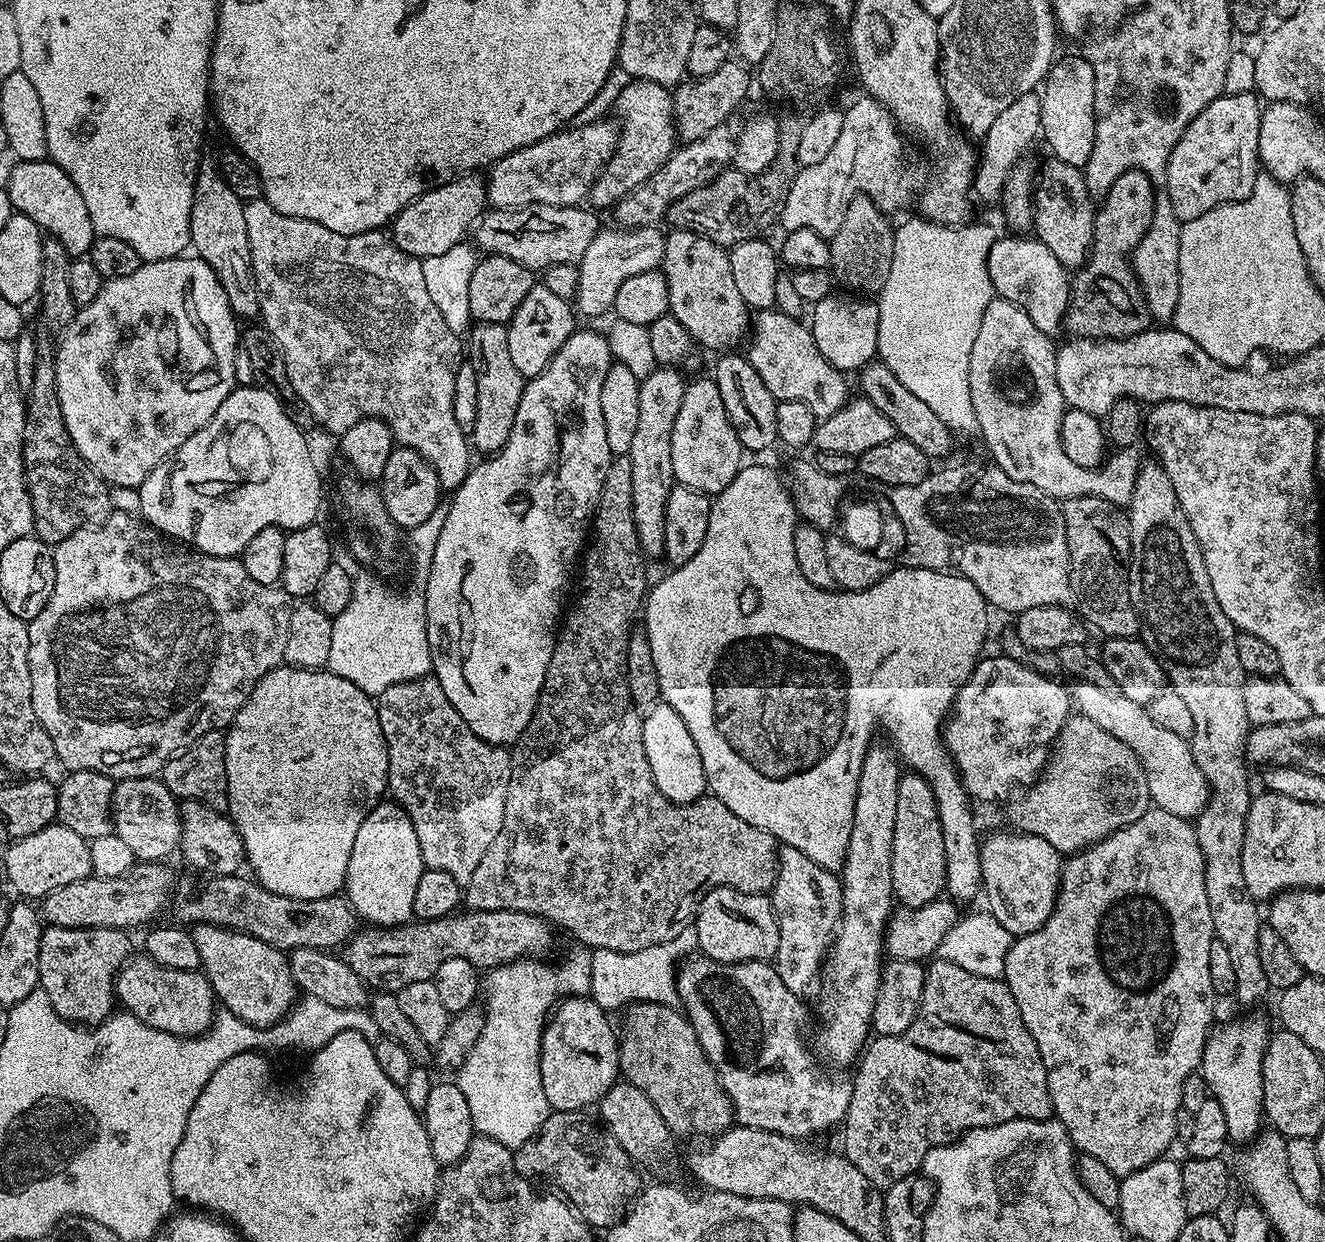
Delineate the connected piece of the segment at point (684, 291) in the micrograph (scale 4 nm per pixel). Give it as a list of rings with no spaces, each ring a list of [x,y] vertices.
[[[672,230],[664,242],[662,271],[668,287],[668,312],[686,326],[699,347],[732,350],[735,344],[743,345],[750,332],[750,307],[738,294],[728,255],[721,245],[697,232]]]

